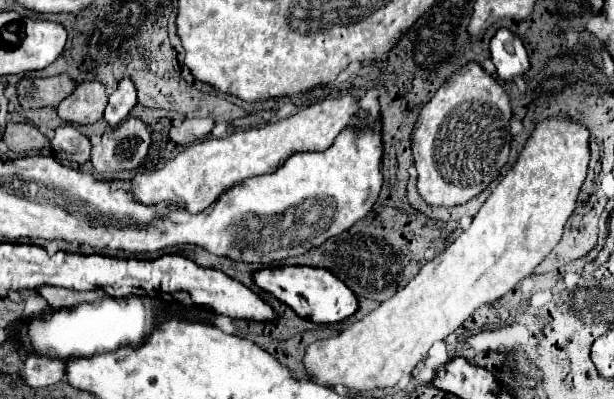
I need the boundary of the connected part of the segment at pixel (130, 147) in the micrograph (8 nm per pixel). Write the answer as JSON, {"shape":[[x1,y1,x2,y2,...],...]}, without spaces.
{"shape":[[127,118,117,128,105,132,101,142,91,148,91,164,97,172,135,170,151,146,147,124,139,118]]}

